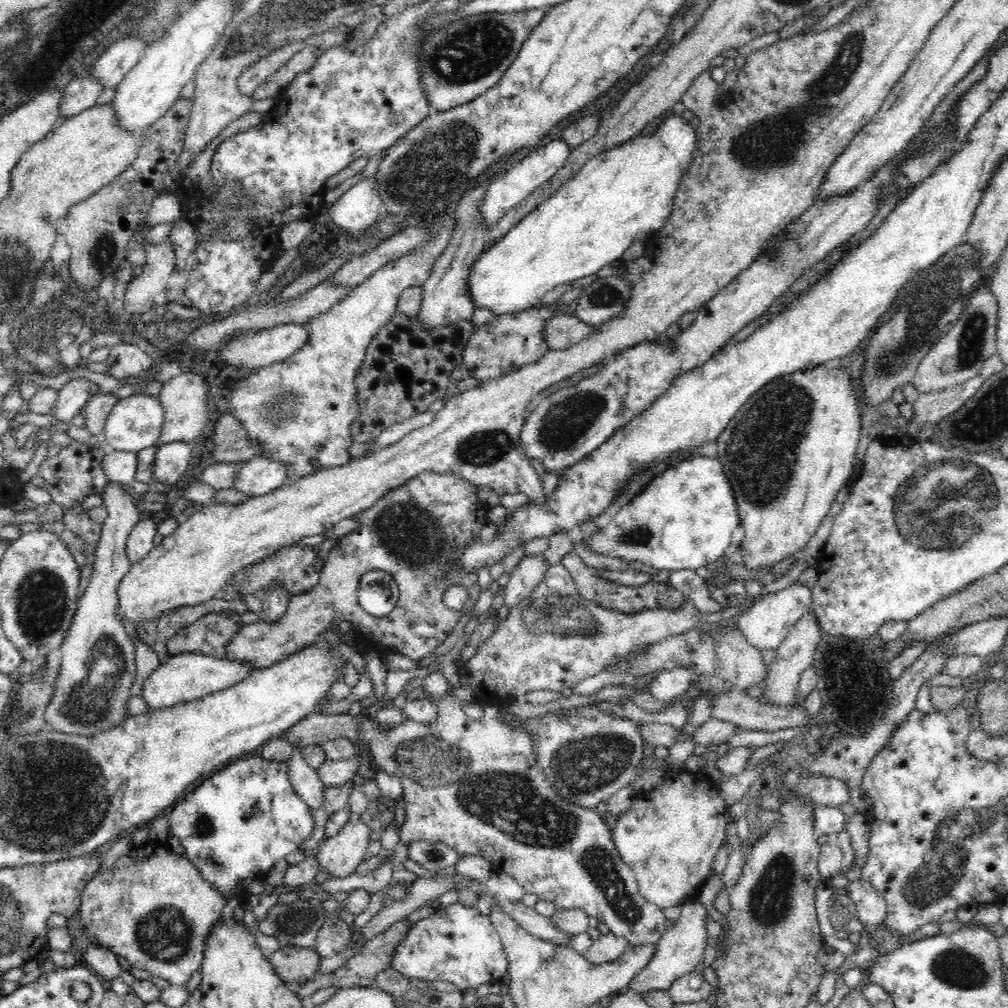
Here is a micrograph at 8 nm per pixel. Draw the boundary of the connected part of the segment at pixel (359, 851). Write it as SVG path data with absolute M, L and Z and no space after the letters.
M352 814L336 836L325 838L316 848L314 854L320 868L328 872L332 879L354 874L360 862L366 858L370 833L366 824Z

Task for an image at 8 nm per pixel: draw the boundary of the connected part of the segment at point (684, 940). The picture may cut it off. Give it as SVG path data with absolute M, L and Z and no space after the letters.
M698 900L681 906L682 912L674 928L667 928L657 943L657 950L651 962L633 980L627 990L640 995L651 991L668 991L682 976L693 972L704 959L705 947L710 937L707 934L705 919L711 914Z

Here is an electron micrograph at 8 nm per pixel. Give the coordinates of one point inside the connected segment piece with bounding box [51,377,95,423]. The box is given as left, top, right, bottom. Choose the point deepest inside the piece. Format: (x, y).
(73, 396)

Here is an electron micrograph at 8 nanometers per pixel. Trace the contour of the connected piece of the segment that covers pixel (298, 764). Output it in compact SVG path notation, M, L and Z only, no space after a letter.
M294 746L290 760L287 761L288 776L296 794L305 805L315 812L323 806L323 794L327 789L318 774L303 758L301 748Z

